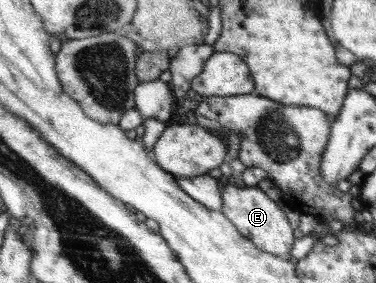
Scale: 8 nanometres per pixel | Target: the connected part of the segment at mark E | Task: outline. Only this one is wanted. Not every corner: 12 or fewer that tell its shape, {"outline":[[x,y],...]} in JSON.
{"outline":[[222,187],[220,212],[259,249],[289,259],[283,209],[257,187]]}

